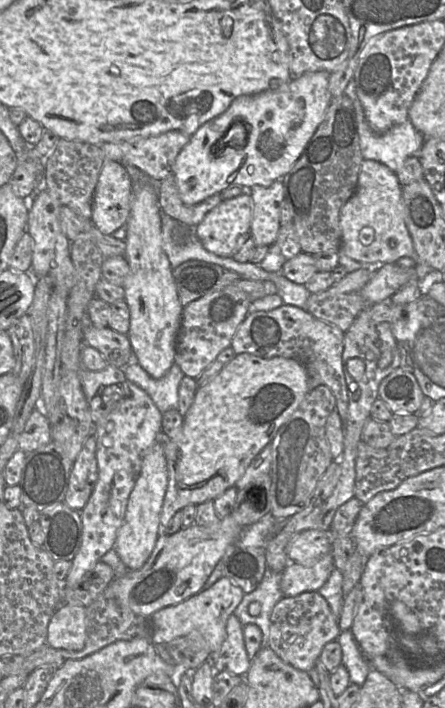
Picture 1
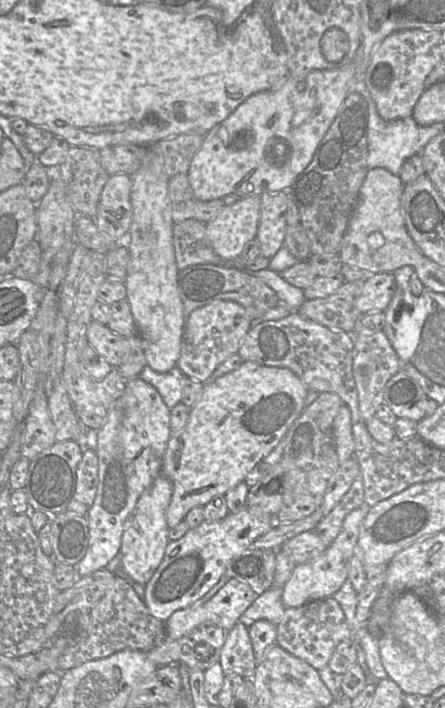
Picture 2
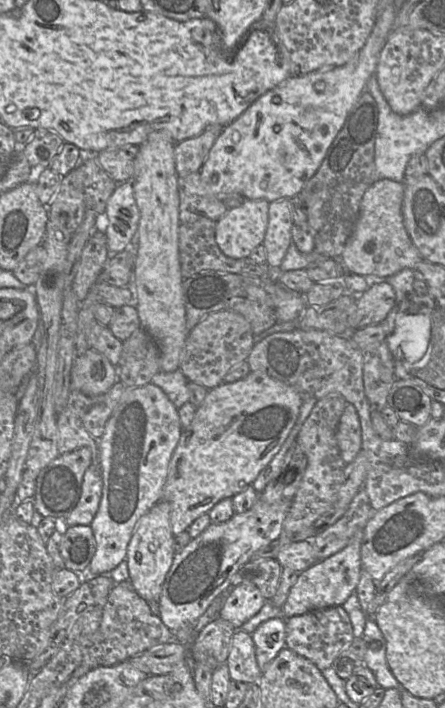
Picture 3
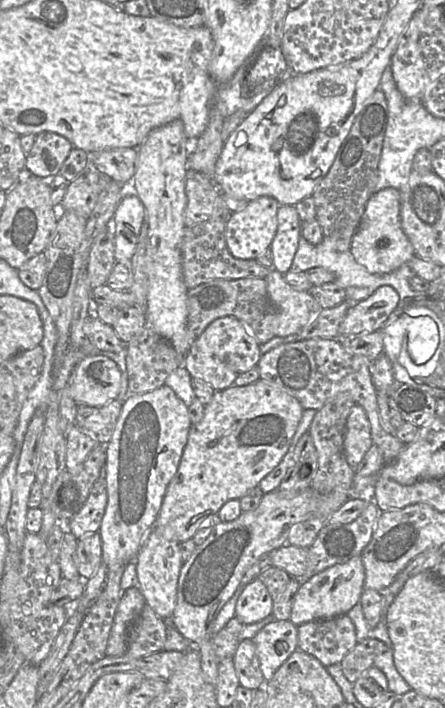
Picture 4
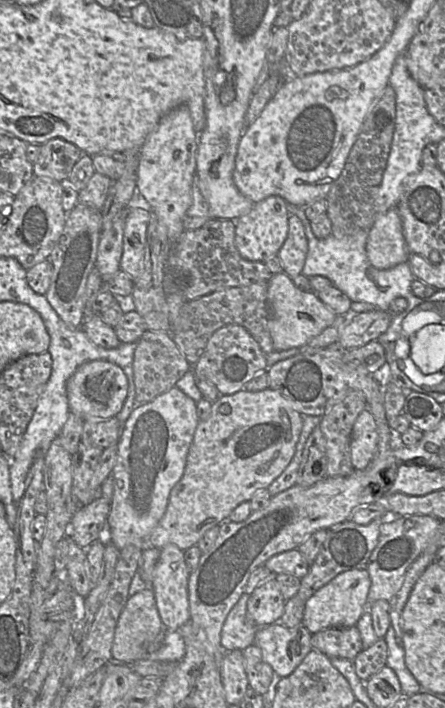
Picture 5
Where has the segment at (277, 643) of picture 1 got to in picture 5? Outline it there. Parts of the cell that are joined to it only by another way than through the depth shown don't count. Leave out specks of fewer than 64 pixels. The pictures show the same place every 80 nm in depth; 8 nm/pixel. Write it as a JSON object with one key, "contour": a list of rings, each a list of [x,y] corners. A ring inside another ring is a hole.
{"contour":[[[333,627],[321,630],[311,636],[313,650],[329,658],[353,660],[363,649],[357,627]]]}

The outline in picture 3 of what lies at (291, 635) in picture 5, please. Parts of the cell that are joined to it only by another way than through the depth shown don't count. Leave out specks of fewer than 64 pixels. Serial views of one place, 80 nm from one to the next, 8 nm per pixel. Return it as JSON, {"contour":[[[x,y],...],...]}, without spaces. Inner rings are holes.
{"contour":[[[269,619],[261,623],[251,634],[257,664],[263,672],[268,664],[285,648],[286,627],[285,619]]]}

